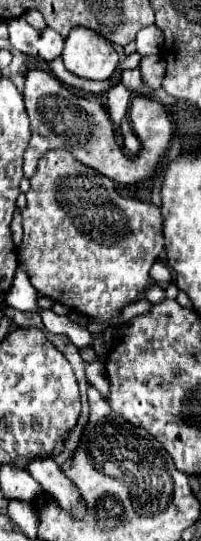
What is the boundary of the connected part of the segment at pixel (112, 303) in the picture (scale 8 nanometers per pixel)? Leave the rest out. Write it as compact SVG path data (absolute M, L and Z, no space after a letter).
M51 150L43 154L35 174L31 176L27 206L21 216L25 234L19 262L39 294L91 318L107 320L119 316L123 306L137 302L143 290L149 284L155 284L149 278L149 270L163 250L161 208L151 202L121 196L113 180L77 162L69 150Z

